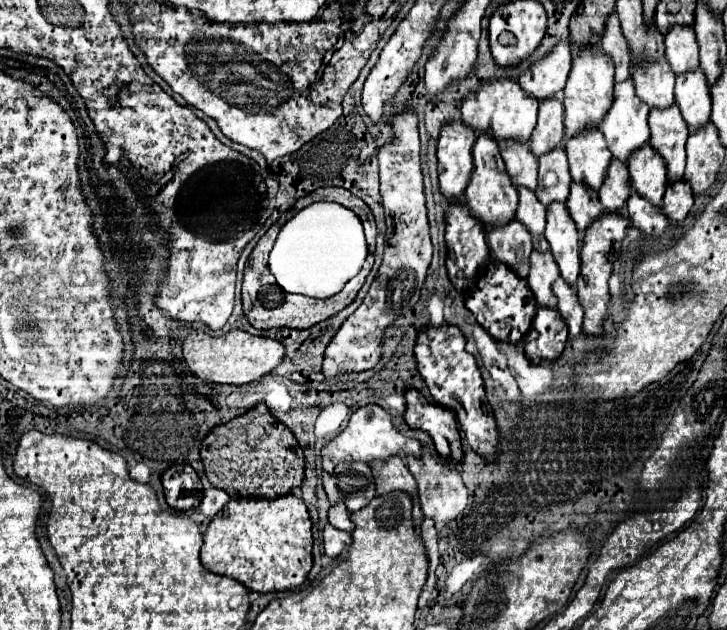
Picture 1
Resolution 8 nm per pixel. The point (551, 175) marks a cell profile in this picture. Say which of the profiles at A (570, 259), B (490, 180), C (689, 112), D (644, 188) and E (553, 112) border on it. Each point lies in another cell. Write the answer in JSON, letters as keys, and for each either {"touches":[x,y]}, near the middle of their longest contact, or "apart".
{"A":{"touches":[556,201]},"B":"apart","C":"apart","D":"apart","E":{"touches":[549,150]}}

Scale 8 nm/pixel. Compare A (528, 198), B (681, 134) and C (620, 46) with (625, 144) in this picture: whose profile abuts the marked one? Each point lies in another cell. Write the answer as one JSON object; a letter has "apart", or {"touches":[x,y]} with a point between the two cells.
{"A":"apart","B":{"touches":[648,125]},"C":{"touches":[623,80]}}

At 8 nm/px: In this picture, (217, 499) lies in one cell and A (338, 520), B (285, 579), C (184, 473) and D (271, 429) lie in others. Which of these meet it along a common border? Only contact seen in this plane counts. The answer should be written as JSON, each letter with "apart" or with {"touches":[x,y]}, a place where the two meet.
{"A":"apart","B":{"touches":[220,510]},"C":{"touches":[201,498]},"D":{"touches":[222,489]}}

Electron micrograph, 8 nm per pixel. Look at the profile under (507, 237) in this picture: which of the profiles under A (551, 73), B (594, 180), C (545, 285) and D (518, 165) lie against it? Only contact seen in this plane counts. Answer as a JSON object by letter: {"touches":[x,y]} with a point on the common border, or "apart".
{"A":"apart","B":"apart","C":{"touches":[529,263]},"D":"apart"}

